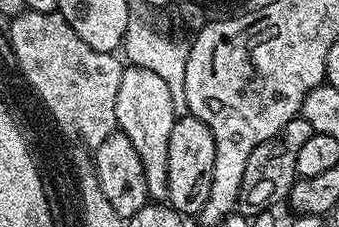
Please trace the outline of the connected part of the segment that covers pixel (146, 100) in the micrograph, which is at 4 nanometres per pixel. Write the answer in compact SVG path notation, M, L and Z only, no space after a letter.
M128 65L121 76L121 88L117 88L115 124L122 134L129 136L133 148L137 148L147 197L151 200L166 199L169 192L169 132L173 132L176 117L173 96L165 81L147 68Z

